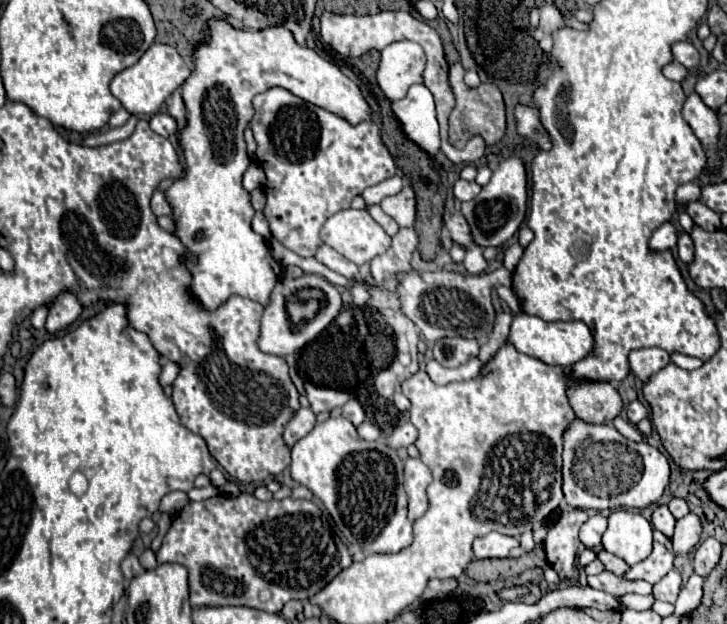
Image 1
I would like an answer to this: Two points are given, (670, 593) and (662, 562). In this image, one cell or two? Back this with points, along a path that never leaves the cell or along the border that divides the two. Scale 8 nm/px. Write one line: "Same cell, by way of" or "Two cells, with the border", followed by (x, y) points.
Two cells, with the border (653, 583), (656, 583), (658, 582), (658, 580), (661, 580), (668, 572), (670, 572), (670, 570), (673, 570), (675, 567)

